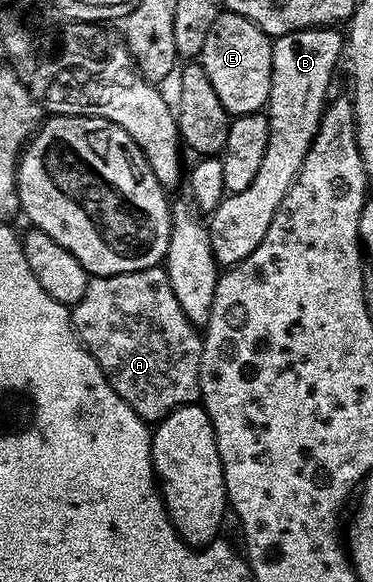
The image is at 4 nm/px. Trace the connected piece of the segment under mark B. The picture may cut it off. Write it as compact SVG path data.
M333 26L304 28L273 40L271 94L267 105L269 137L259 174L255 174L247 190L228 193L207 220L211 250L218 265L232 266L243 262L243 258L263 242L271 218L275 218L287 190L299 174L303 158L307 158L307 150L321 125L321 114L330 95L333 67L343 56L343 36L337 31Z

